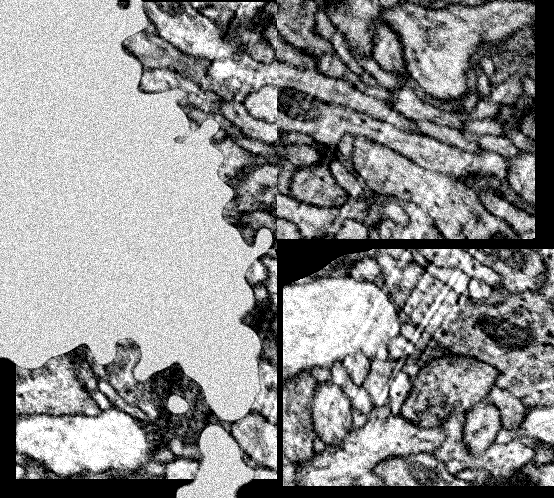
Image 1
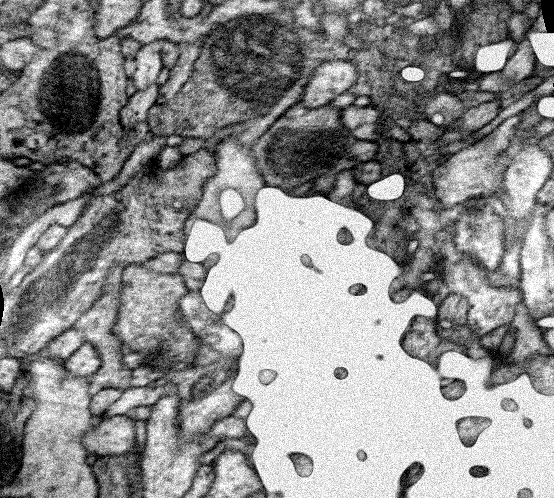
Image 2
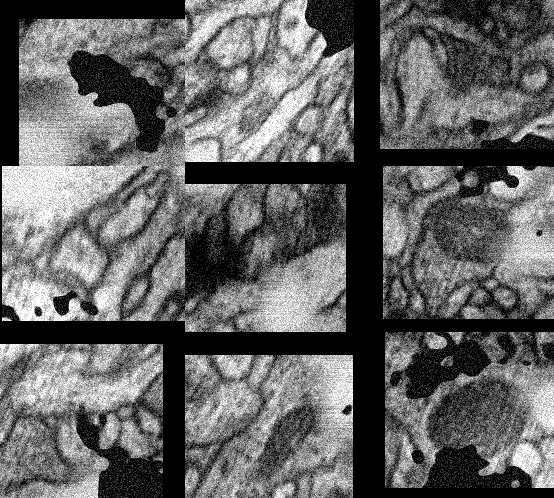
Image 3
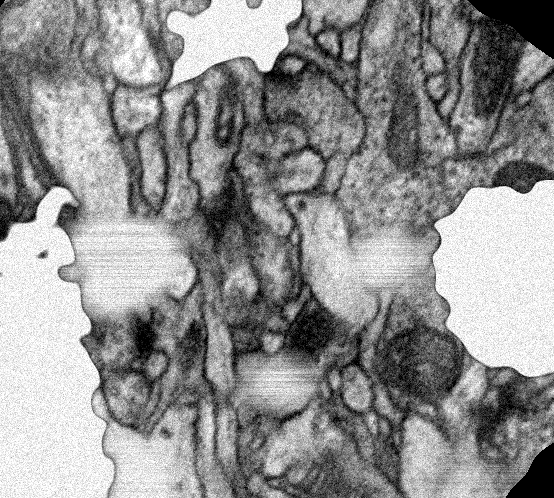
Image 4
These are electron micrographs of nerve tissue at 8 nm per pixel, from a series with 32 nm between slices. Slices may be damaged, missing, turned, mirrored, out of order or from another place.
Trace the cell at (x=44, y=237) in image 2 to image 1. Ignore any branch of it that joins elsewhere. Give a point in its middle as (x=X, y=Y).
(x=478, y=290)

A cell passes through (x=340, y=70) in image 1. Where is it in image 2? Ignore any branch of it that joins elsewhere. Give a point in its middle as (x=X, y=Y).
(x=368, y=173)

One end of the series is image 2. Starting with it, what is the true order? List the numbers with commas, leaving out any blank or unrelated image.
2, 4, 3, 1

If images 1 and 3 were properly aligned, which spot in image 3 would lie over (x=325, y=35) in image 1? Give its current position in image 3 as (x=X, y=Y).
(x=311, y=149)

